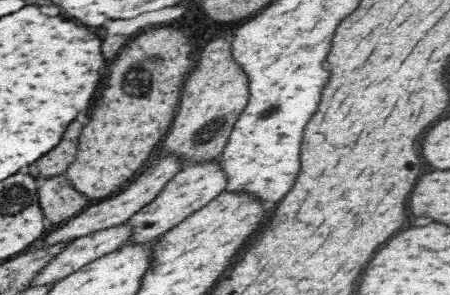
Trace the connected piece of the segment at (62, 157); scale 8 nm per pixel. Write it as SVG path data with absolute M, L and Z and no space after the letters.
M73 120L73 124L67 126L63 140L51 152L47 152L47 156L41 156L35 164L31 164L31 168L25 168L23 172L31 174L35 178L49 178L49 176L63 174L67 170L67 166L75 160L77 138L81 134L81 128L83 128L83 124Z

